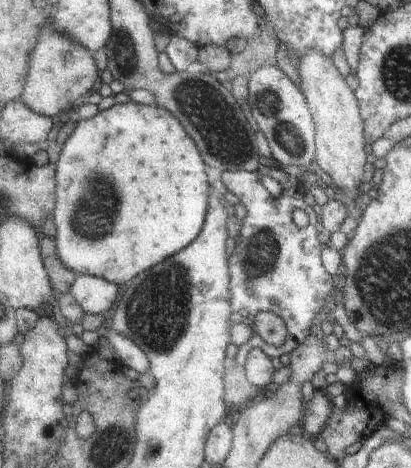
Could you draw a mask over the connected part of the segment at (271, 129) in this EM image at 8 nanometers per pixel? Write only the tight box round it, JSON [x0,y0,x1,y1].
[249,68,316,166]

